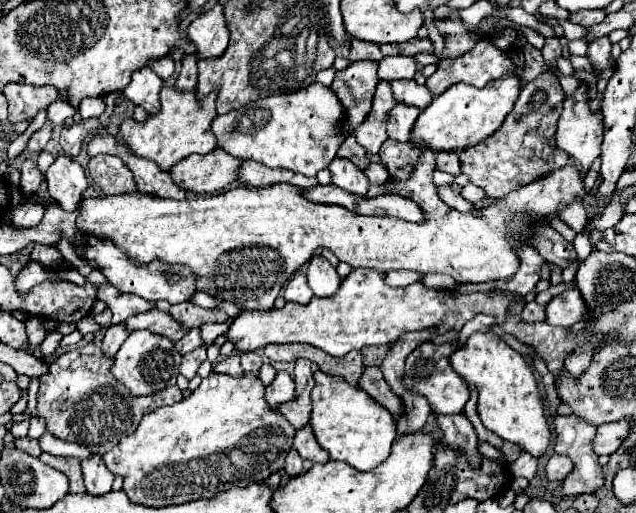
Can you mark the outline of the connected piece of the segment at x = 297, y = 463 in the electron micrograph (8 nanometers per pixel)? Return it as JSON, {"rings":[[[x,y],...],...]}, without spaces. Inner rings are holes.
{"rings":[[[292,448],[292,450],[290,450],[290,454],[286,456],[284,470],[286,470],[286,474],[288,474],[290,478],[294,478],[294,476],[298,476],[298,474],[308,472],[308,470],[310,470],[310,466],[312,466],[312,462],[308,462],[308,460],[300,458],[300,454],[296,454],[296,450]]]}

